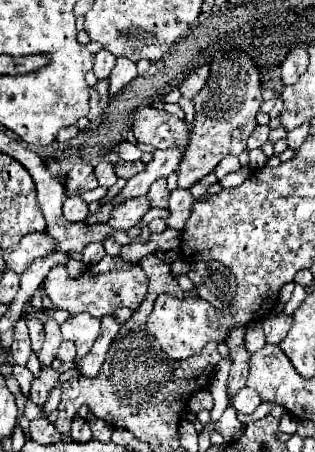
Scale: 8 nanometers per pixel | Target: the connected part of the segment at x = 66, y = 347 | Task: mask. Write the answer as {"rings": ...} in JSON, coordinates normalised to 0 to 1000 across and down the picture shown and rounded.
{"rings":[[[197,754],[178,790],[184,790],[190,799],[235,799],[235,785],[241,785],[241,768],[235,768],[235,759],[229,759],[229,754]]]}

